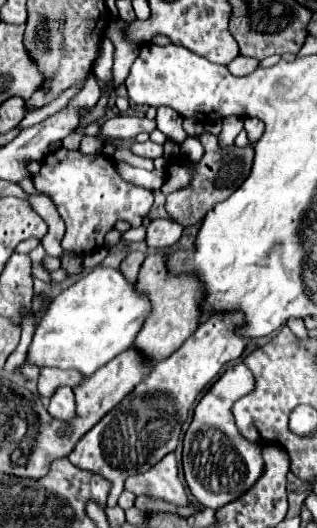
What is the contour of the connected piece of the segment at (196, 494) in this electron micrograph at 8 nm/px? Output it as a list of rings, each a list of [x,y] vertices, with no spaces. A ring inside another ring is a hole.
[[[244,363],[225,370],[225,374],[207,390],[193,412],[193,422],[189,424],[183,438],[183,472],[191,496],[205,508],[219,510],[225,504],[241,498],[255,482],[263,476],[263,454],[261,444],[243,438],[235,426],[231,408],[235,400],[249,394],[255,386],[252,372]]]

